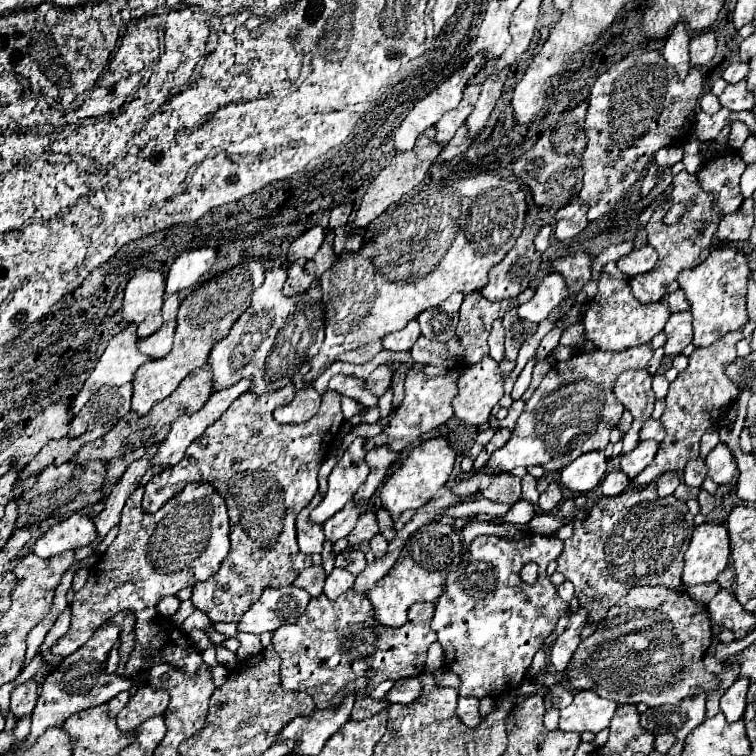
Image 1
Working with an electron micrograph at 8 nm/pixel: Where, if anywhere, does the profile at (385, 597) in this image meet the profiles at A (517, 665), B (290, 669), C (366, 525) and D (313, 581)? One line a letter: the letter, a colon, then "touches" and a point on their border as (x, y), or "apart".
A: touches (445, 581)
B: touches (406, 617)
C: apart
D: apart

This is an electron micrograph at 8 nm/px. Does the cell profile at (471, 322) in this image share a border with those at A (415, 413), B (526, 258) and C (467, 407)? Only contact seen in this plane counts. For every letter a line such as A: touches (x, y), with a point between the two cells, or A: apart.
A: touches (454, 368)
B: touches (490, 300)
C: touches (476, 362)

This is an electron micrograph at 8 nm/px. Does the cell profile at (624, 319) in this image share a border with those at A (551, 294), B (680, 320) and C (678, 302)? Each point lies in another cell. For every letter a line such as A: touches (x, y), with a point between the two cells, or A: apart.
A: apart
B: touches (666, 322)
C: touches (667, 305)

